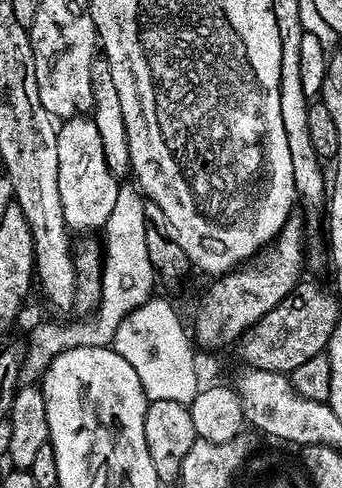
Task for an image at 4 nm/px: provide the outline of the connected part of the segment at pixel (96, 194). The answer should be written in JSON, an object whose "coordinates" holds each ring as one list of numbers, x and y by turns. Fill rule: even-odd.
{"coordinates":[[88,116,70,117,58,128,57,142,59,143,59,203,63,203,65,224,73,231,100,230,107,223,108,216,114,208,119,181,111,175,107,165,107,155,103,153,103,139,99,139,99,127,95,127,95,123]]}

